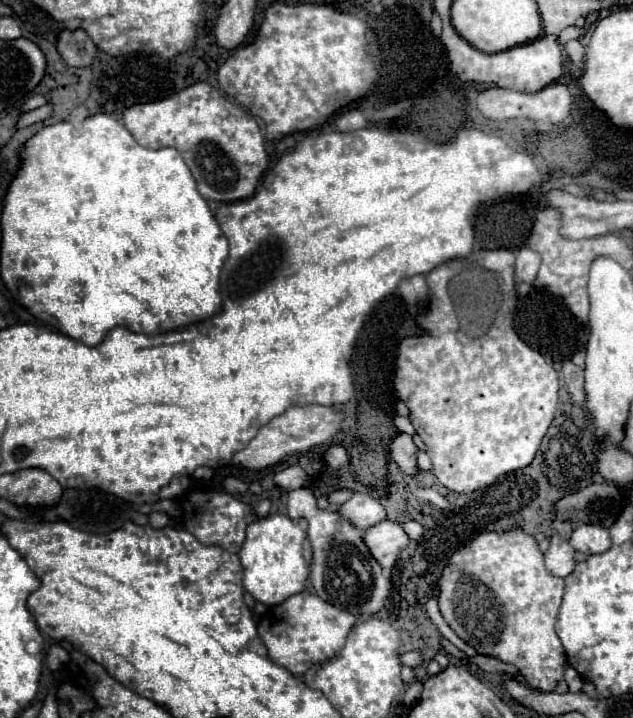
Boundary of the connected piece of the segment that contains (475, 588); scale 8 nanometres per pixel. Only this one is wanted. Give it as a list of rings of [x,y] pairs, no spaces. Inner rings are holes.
[[[521,528],[497,534],[483,532],[471,540],[465,548],[451,556],[449,564],[443,570],[443,578],[439,582],[439,610],[451,630],[469,646],[477,650],[477,654],[497,658],[505,664],[513,664],[519,668],[521,676],[529,682],[531,688],[541,692],[567,692],[565,674],[565,648],[555,632],[555,618],[559,612],[561,596],[563,596],[563,578],[549,574],[543,562],[543,552],[539,550],[533,536],[525,534]]]

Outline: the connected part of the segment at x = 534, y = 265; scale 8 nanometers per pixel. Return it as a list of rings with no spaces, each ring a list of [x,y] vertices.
[[[521,248],[515,260],[515,280],[517,282],[533,282],[539,270],[539,254],[529,248]]]

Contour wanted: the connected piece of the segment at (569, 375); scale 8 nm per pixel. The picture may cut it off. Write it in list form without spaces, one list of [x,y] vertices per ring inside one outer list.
[[[573,362],[563,364],[563,380],[567,384],[567,390],[571,394],[571,402],[583,406],[585,404],[585,392],[583,392],[583,368],[575,366]]]

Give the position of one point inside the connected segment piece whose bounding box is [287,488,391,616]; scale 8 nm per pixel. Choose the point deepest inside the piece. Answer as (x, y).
(343, 573)

